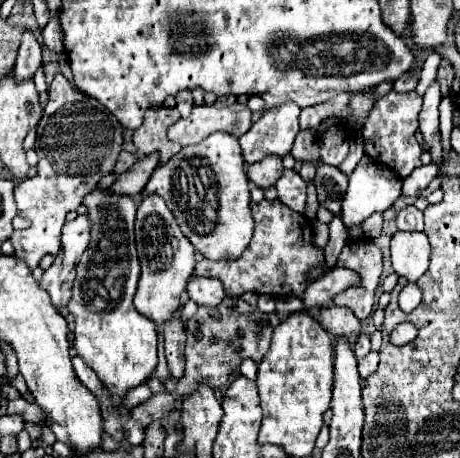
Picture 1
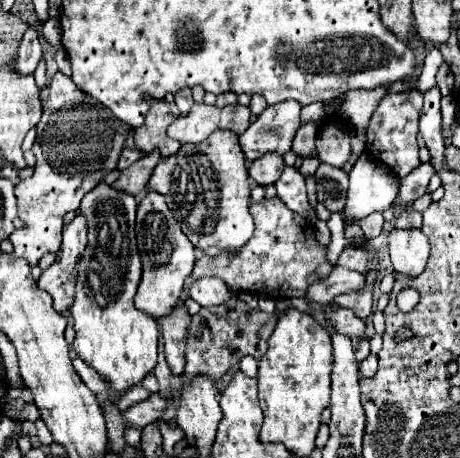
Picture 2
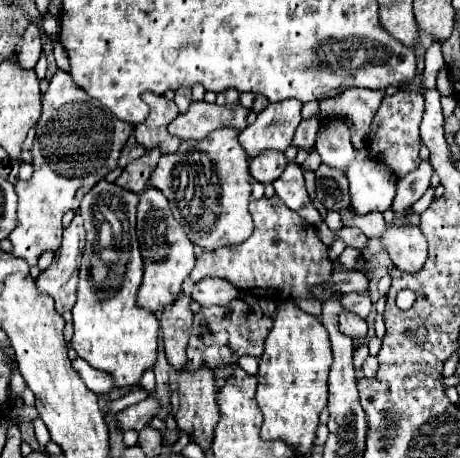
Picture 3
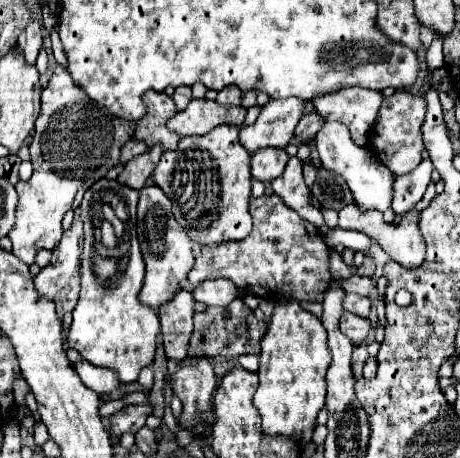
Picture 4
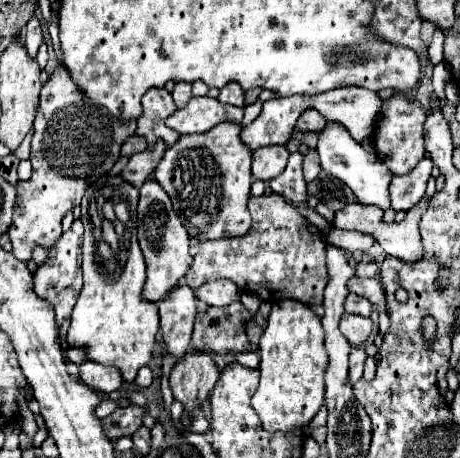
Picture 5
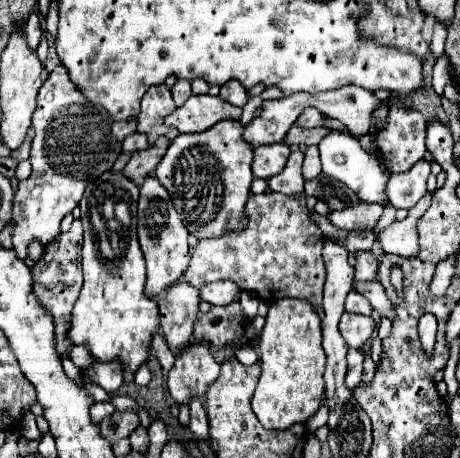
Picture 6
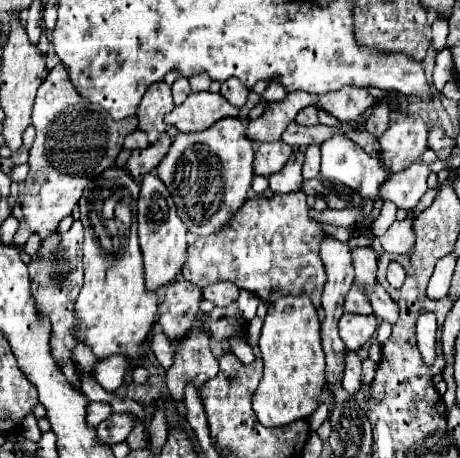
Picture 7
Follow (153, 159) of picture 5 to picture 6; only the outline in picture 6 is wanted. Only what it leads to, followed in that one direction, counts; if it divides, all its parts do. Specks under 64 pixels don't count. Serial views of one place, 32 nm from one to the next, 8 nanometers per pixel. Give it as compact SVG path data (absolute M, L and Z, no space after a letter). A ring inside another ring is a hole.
M160 136L156 140L154 146L146 148L146 150L138 150L132 154L132 158L128 160L126 168L122 170L124 176L128 176L130 180L134 180L134 184L142 184L146 176L150 176L154 172L154 168L160 164L164 152L168 150L170 146L170 140L166 136Z

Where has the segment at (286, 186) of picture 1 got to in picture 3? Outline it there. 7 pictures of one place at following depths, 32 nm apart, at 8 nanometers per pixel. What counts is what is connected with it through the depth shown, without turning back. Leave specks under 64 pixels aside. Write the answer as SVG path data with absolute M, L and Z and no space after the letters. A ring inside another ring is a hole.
M296 160L290 162L286 166L286 170L282 172L282 176L274 182L274 190L276 190L276 196L280 196L280 200L288 208L292 208L294 212L300 214L300 218L304 218L306 222L310 222L314 226L320 226L322 214L310 202L310 196L304 186L302 168Z

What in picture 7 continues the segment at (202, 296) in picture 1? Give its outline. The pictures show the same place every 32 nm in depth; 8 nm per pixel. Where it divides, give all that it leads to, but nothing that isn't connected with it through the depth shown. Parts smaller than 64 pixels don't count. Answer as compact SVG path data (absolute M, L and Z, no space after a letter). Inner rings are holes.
M216 282L216 284L208 284L202 290L204 300L210 300L216 306L228 306L238 298L238 288L232 282Z

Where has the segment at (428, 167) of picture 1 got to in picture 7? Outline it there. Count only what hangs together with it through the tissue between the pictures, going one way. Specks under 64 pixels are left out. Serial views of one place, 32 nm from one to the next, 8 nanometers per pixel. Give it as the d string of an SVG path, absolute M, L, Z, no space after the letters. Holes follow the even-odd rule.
M414 162L404 172L390 174L390 178L380 186L380 200L390 200L398 208L412 212L426 192L428 174L430 168L420 162Z

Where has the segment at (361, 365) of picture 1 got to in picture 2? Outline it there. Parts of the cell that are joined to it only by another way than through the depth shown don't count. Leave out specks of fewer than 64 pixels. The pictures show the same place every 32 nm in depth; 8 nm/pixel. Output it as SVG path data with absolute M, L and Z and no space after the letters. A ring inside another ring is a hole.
M370 354L362 364L360 364L360 372L364 378L372 378L376 374L376 368L378 368L378 358L374 354Z

